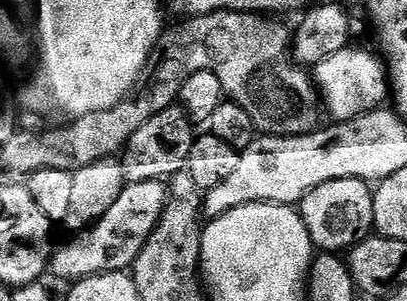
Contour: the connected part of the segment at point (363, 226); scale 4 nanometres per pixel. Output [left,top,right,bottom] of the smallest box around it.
[299,178,374,254]

